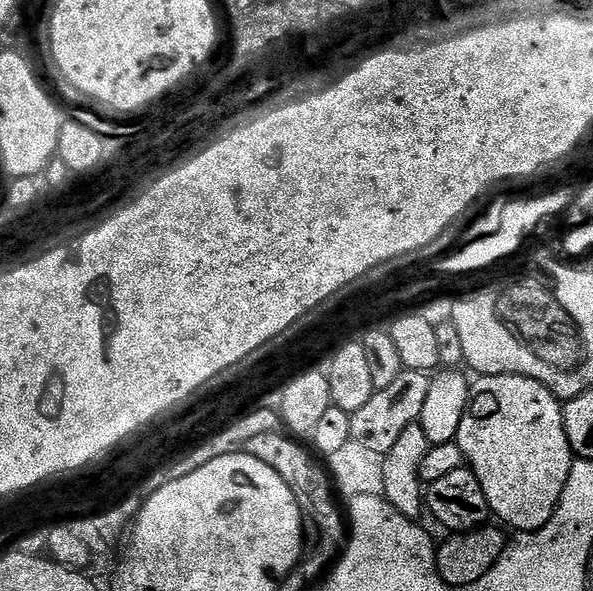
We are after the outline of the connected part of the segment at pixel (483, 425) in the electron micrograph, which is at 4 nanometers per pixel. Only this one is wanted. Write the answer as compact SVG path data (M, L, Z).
M479 376L476 381L471 384L471 397L454 443L459 446L466 467L471 469L477 482L481 482L492 517L508 529L515 528L516 533L536 532L538 528L544 528L558 510L565 482L569 482L571 473L573 457L563 425L563 404L533 378Z

